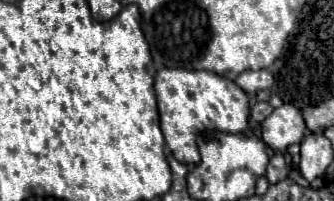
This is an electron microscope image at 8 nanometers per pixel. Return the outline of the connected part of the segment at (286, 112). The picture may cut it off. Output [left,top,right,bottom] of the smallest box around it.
[261,105,305,151]

